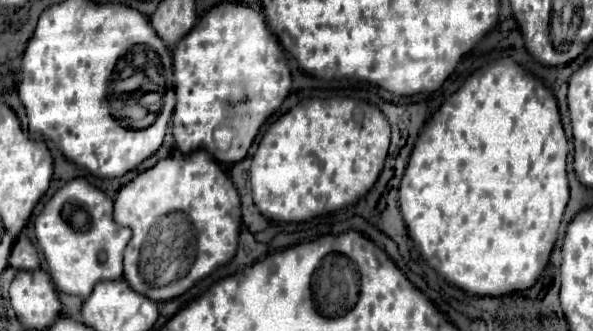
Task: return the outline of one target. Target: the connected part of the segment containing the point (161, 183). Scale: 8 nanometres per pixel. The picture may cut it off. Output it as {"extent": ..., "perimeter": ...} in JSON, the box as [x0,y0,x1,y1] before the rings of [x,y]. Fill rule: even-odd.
{"extent":[113,150,241,302],"perimeter":[[[197,150],[189,156],[163,158],[125,184],[117,192],[113,220],[133,230],[123,278],[155,302],[171,300],[233,258],[241,230],[241,200],[227,172],[205,150]],[[167,212],[181,212],[179,228],[165,228]]]}

